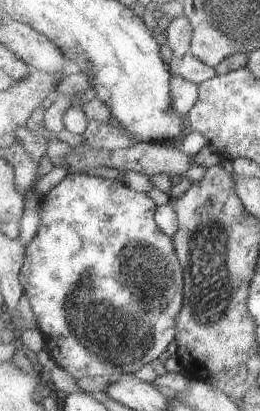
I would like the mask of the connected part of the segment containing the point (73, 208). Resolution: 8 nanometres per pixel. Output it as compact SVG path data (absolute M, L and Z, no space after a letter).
M69 172L64 180L45 194L43 209L39 218L41 223L34 240L26 246L27 261L21 270L21 281L24 293L30 298L34 312L38 316L39 329L47 338L46 352L58 366L68 371L75 380L84 377L112 378L124 374L131 375L138 372L142 366L160 358L168 350L168 344L176 338L177 322L184 306L186 281L183 264L176 252L173 237L162 231L156 222L156 209L156 202L147 193L140 193L116 179L90 177L82 173Z

